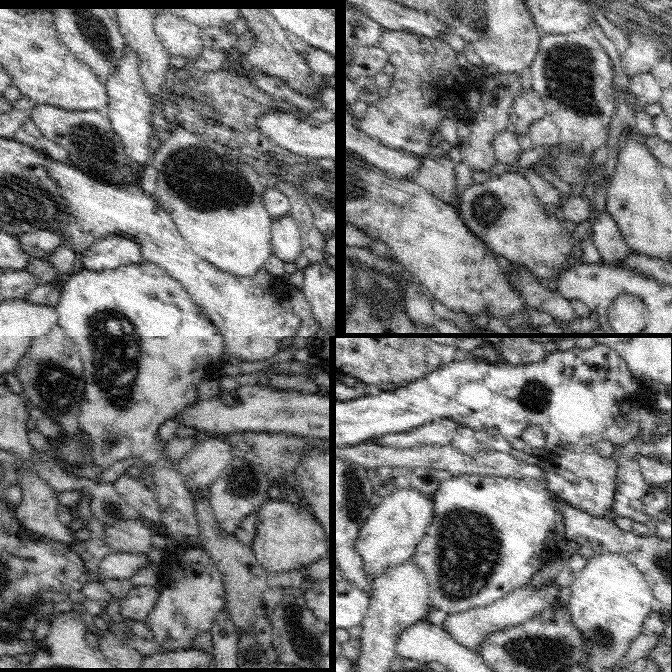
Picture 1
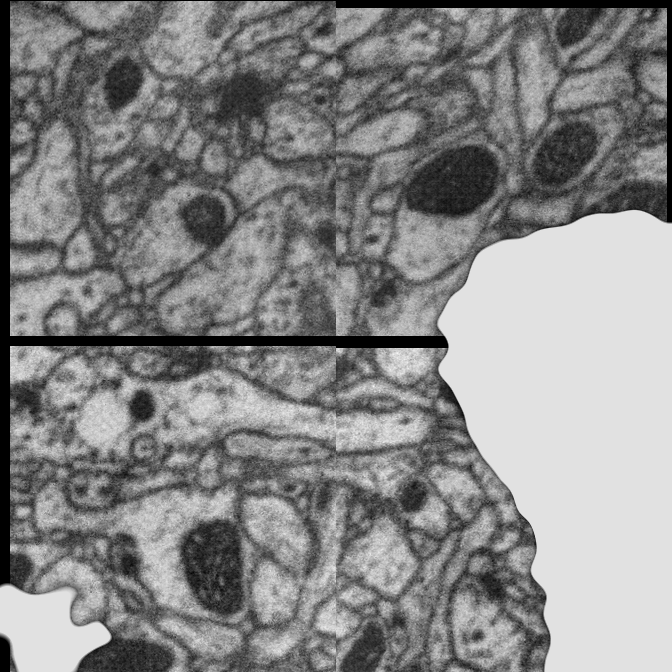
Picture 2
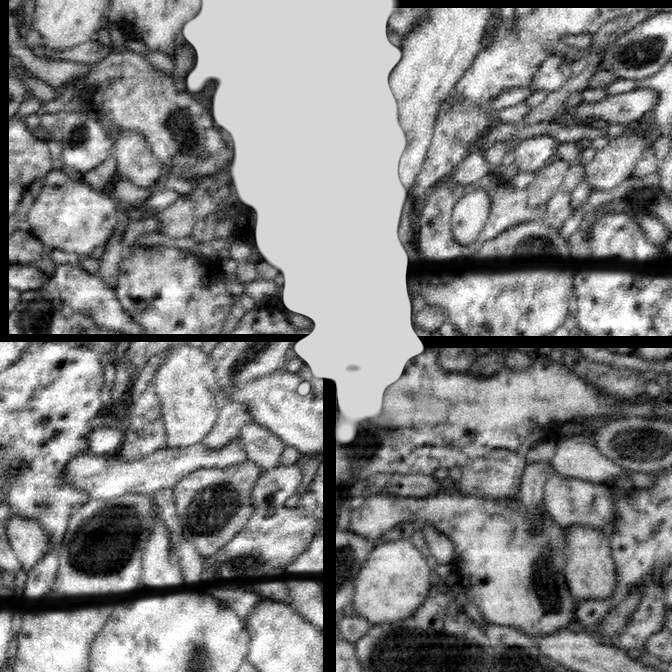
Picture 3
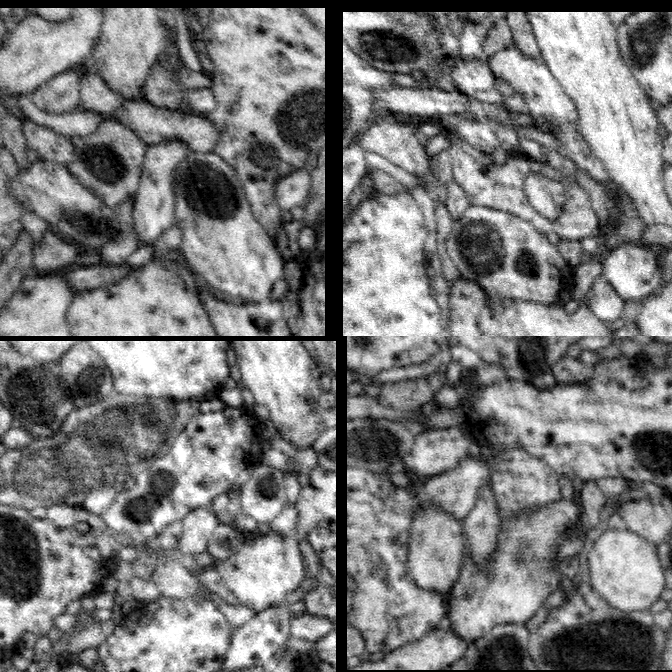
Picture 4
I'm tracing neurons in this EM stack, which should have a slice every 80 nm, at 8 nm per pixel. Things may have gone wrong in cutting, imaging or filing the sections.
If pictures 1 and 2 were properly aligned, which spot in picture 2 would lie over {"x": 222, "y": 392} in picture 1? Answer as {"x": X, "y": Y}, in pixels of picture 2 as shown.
{"x": 441, "y": 407}

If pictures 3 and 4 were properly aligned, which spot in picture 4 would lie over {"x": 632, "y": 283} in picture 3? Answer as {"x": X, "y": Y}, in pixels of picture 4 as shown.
{"x": 380, "y": 311}

